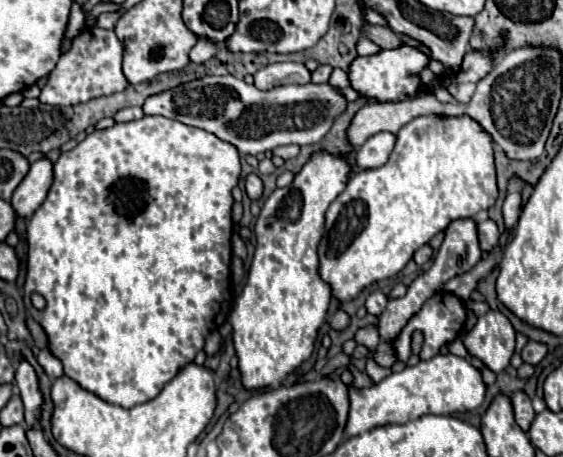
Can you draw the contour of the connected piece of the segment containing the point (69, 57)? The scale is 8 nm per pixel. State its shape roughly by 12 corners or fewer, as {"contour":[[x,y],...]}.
{"contour":[[85,27],[49,73],[53,107],[121,93],[123,45]]}

